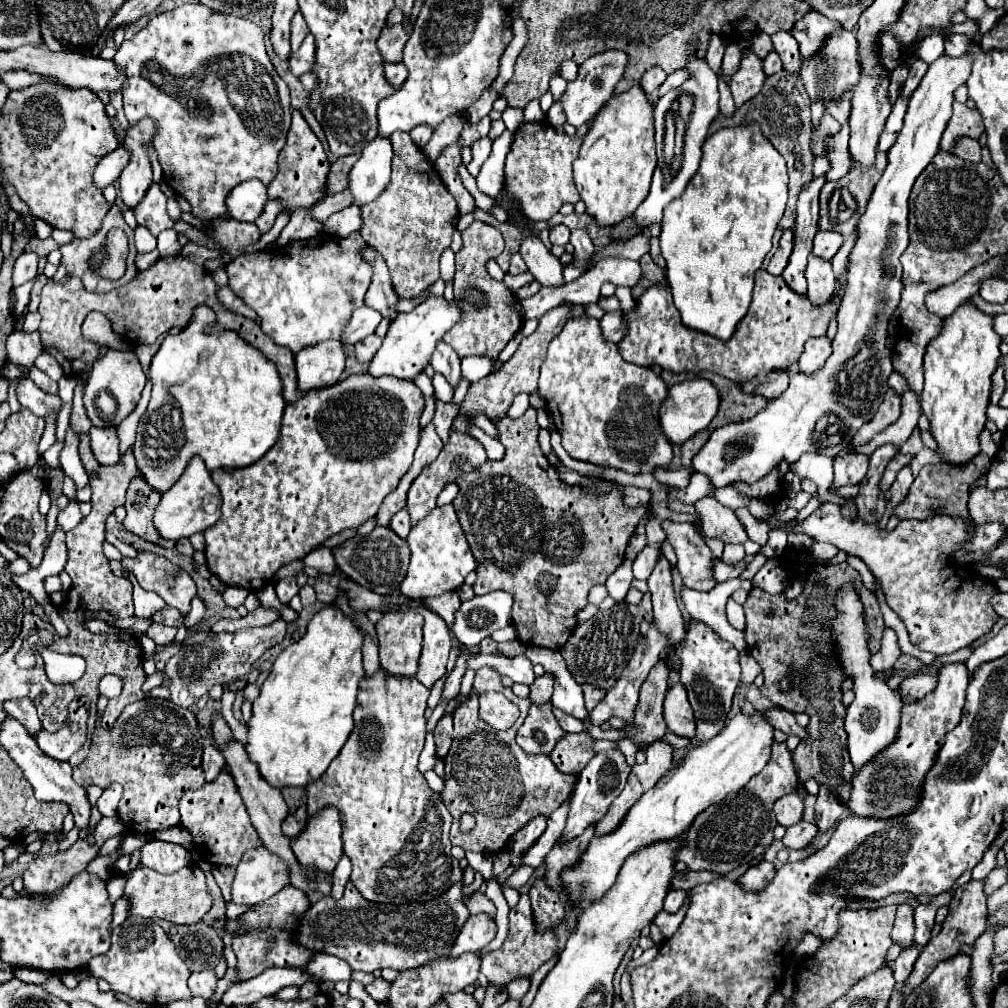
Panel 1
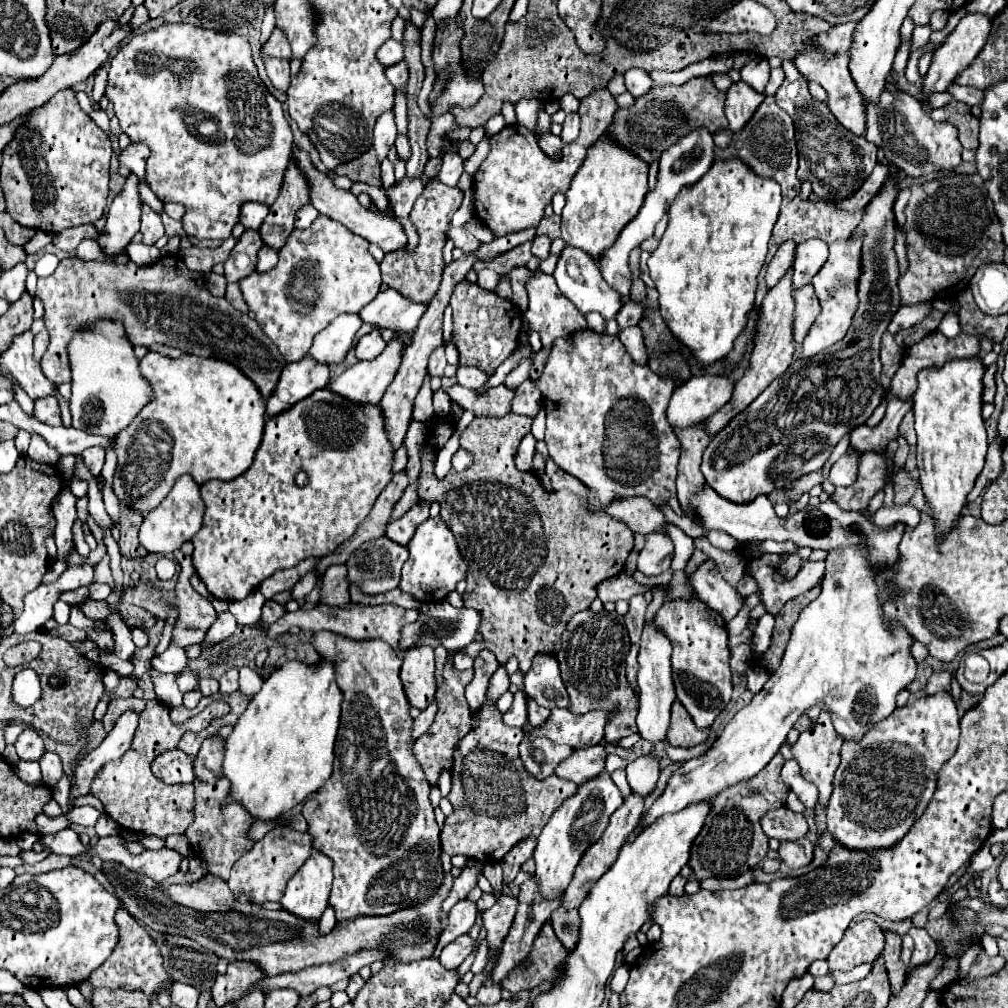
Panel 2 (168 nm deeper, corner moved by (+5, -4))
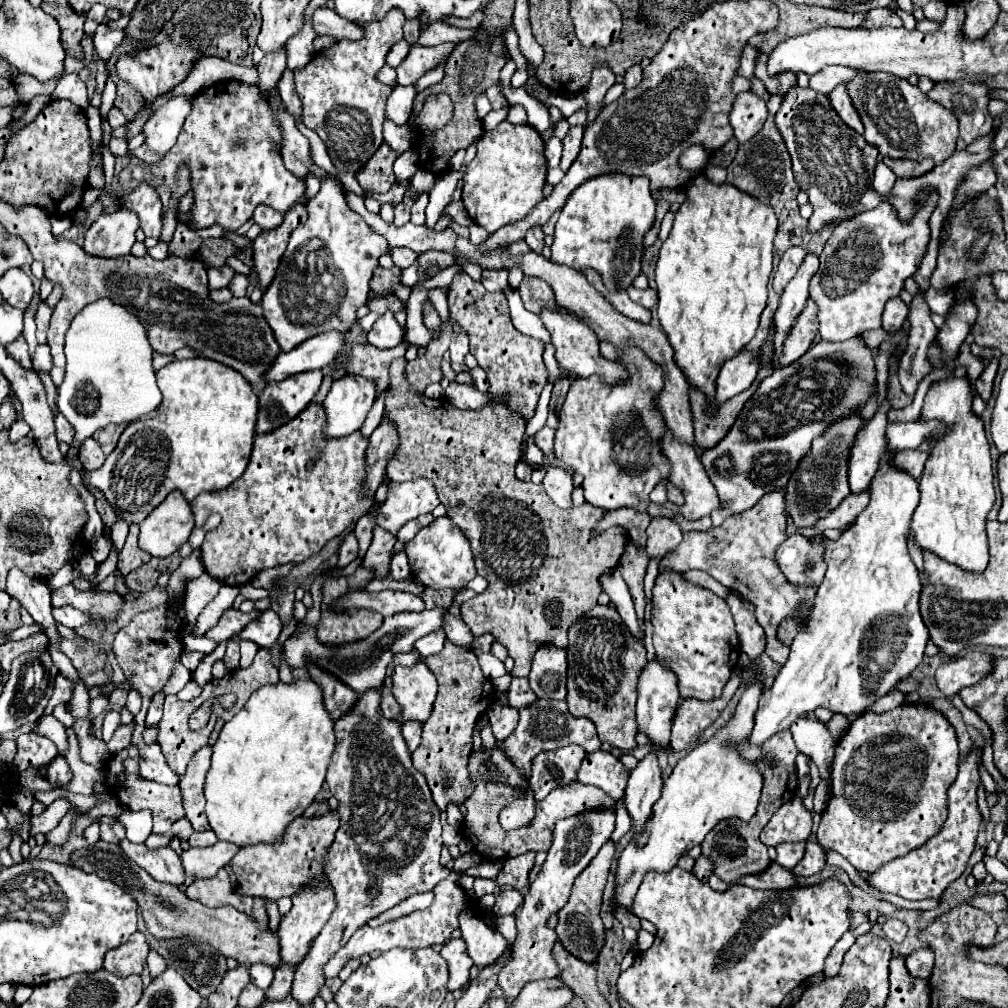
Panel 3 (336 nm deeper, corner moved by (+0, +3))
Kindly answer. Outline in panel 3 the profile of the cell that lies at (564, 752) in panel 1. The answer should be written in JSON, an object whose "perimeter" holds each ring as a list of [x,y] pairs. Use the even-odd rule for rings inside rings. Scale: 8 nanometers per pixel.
{"perimeter":[[[606,750],[586,754],[578,770],[578,782],[602,788],[612,800],[622,798],[628,776],[630,772],[620,764],[620,760]]]}

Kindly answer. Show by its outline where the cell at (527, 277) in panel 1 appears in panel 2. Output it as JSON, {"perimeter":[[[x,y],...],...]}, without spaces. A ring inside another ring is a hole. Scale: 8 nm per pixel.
{"perimeter":[[[483,269],[478,271],[477,284],[484,289],[494,291],[501,275],[490,269]]]}

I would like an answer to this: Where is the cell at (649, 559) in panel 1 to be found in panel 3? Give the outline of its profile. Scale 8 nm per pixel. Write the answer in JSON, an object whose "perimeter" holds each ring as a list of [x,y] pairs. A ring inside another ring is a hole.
{"perimeter":[[[652,518],[648,526],[648,542],[646,542],[646,554],[648,558],[662,558],[668,552],[676,550],[682,542],[682,532],[678,524],[672,518]]]}

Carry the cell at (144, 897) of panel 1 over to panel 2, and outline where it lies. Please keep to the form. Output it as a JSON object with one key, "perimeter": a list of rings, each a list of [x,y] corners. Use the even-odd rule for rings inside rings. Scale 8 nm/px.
{"perimeter":[[[207,875],[191,885],[171,885],[165,893],[195,911],[231,911],[235,907],[227,883],[215,875]]]}

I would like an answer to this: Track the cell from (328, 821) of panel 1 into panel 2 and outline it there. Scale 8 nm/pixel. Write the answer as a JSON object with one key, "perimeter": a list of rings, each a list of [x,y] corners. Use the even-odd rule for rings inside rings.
{"perimeter":[[[313,851],[295,877],[287,883],[281,905],[285,911],[305,921],[319,921],[329,905],[331,893],[331,859]]]}

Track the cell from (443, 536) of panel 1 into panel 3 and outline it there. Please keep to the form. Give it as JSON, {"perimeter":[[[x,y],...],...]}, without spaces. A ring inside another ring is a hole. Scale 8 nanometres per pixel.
{"perimeter":[[[448,516],[434,518],[432,524],[422,528],[412,542],[406,544],[406,554],[410,560],[410,570],[412,578],[418,580],[426,588],[434,590],[444,590],[444,588],[464,588],[474,576],[476,576],[476,566],[474,566],[474,556],[470,550],[468,538],[452,524]]]}

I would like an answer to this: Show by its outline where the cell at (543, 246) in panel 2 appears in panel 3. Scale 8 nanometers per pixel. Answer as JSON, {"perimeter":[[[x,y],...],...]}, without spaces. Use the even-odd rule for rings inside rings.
{"perimeter":[[[530,228],[528,230],[528,234],[526,234],[526,244],[534,250],[534,252],[542,252],[542,248],[544,248],[544,232],[542,232],[542,228]]]}

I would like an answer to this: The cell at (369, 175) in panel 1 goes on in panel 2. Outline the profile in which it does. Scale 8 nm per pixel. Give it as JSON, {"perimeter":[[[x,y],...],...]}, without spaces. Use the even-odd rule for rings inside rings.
{"perimeter":[[[387,109],[375,125],[375,139],[373,139],[373,149],[377,151],[379,161],[383,161],[391,149],[391,145],[397,139],[397,127],[395,127],[395,113],[393,109]]]}

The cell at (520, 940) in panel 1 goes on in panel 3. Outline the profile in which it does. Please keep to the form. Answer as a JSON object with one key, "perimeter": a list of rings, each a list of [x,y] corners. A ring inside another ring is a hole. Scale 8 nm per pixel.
{"perimeter":[[[508,888],[508,890],[502,890],[500,896],[496,898],[496,904],[492,908],[492,912],[496,916],[506,916],[506,914],[514,914],[514,910],[518,908],[518,904],[522,902],[522,896],[520,892],[516,892],[514,888]]]}

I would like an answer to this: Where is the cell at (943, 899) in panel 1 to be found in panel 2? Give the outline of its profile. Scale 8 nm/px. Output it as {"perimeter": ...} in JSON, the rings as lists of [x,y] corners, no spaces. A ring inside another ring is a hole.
{"perimeter":[[[911,929],[909,935],[915,941],[915,949],[913,949],[913,955],[911,955],[909,969],[919,967],[919,963],[929,963],[937,953],[935,941],[929,937],[929,933],[925,929]]]}

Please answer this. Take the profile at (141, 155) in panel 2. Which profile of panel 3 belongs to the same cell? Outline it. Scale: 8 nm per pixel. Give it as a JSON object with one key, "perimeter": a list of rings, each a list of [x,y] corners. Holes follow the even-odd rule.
{"perimeter":[[[176,96],[160,110],[156,110],[140,132],[144,136],[144,144],[148,146],[148,150],[154,154],[166,154],[176,144],[176,138],[188,112],[190,98],[186,96]]]}

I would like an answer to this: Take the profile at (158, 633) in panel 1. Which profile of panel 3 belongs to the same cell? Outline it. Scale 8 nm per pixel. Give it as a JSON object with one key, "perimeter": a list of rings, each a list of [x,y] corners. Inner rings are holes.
{"perimeter":[[[228,608],[228,610],[220,616],[218,624],[204,634],[204,638],[210,638],[210,640],[214,640],[214,642],[228,640],[228,638],[234,636],[236,632],[240,632],[240,628],[244,628],[248,622],[252,622],[256,616],[258,616],[258,610],[254,610],[254,612],[250,612],[250,614],[244,614],[244,612],[240,612],[240,610]]]}

